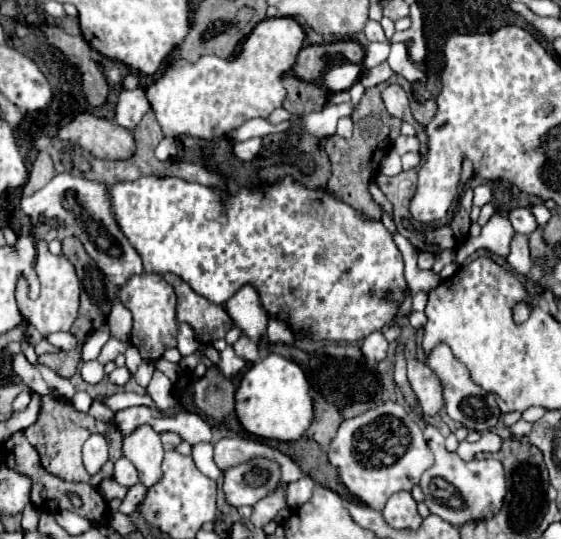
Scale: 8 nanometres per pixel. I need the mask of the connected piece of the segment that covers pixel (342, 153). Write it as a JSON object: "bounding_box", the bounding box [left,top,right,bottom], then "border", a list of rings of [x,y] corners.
{"bounding_box":[325,83,401,219],"border":[[[385,83],[375,85],[365,89],[359,105],[353,109],[353,137],[349,139],[341,139],[341,137],[327,137],[325,143],[325,151],[331,159],[331,179],[327,183],[327,189],[341,201],[349,203],[353,209],[361,211],[363,217],[367,219],[381,219],[381,207],[371,199],[369,193],[369,183],[373,181],[375,173],[379,171],[379,163],[383,159],[383,155],[387,155],[387,151],[391,149],[391,143],[395,137],[399,137],[399,127],[401,121],[391,117],[385,109],[385,105],[381,103],[381,93],[385,89]]]}

